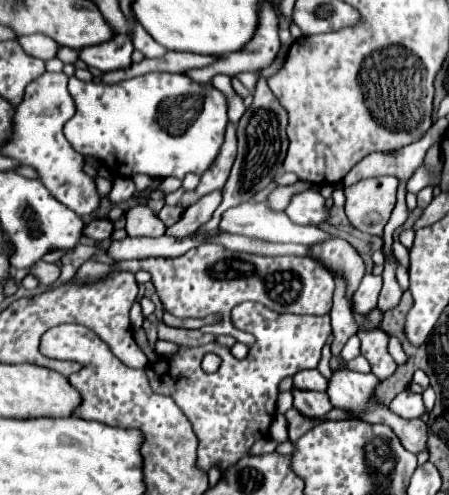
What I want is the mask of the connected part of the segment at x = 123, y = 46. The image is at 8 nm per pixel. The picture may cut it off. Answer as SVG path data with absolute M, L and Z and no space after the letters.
M115 34L109 42L83 48L79 52L79 58L87 66L93 66L101 72L111 72L111 70L121 70L121 68L129 66L131 54L133 54L131 38L123 36L123 34Z

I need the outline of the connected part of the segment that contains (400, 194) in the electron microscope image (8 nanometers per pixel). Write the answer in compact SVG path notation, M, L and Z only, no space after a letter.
M399 182L399 188L397 188L397 204L395 204L395 208L393 208L391 220L387 222L387 226L385 226L385 234L383 234L385 240L387 240L387 238L391 240L395 228L399 228L399 226L407 220L407 216L409 216L409 212L407 212L407 204L405 204L405 192L407 192L405 186L407 186L407 182Z

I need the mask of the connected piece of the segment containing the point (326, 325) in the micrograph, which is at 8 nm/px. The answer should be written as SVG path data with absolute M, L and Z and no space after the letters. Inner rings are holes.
M243 302L233 308L231 322L245 332L251 332L251 326L259 326L255 332L259 334L257 342L251 346L245 360L233 358L227 348L213 342L199 348L181 348L175 358L161 358L157 364L145 368L153 392L171 396L193 424L199 440L197 466L203 470L209 470L213 464L225 470L245 456L255 440L267 438L275 414L279 382L287 374L317 366L321 348L331 334L329 316L279 314L257 302ZM207 352L221 358L221 366L215 374L205 374L201 370L201 360Z

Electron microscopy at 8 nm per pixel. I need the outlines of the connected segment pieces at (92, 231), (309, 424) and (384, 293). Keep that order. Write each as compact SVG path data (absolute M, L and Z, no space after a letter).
M95 218L91 220L85 228L83 228L83 236L95 240L95 242L101 242L101 240L107 240L111 238L111 232L113 232L113 224L111 220L107 218Z
M295 408L289 410L289 412L285 414L285 418L287 418L287 426L289 426L289 440L293 440L293 442L295 442L299 436L303 436L309 428L313 428L315 424L321 422L321 420L311 420L311 418L301 416Z
M393 260L385 262L382 278L383 288L381 288L381 294L379 294L379 310L387 312L387 310L391 310L399 304L401 294L403 294L403 290L399 288L399 284L395 280L395 262Z

